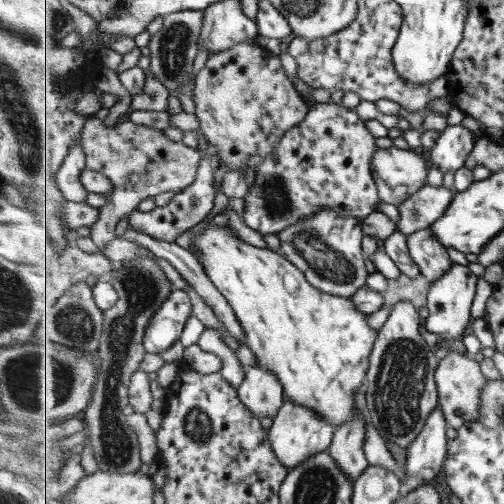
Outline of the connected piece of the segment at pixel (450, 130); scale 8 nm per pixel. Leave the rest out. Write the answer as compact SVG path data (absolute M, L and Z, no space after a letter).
M460 123L449 125L426 156L441 172L451 171L456 174L461 167L466 166L467 157L475 145L475 133L469 128Z

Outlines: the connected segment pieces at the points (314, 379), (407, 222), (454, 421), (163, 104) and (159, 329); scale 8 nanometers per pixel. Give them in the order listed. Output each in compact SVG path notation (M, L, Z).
M209 220L205 229L195 236L189 250L191 247L200 253L198 260L203 264L206 276L234 309L245 331L246 344L256 356L257 365L279 378L285 396L329 419L335 430L351 422L353 415L359 413L354 394L367 380L371 353L379 336L379 330L375 331L367 324L367 314L357 309L349 297L329 295L314 288L305 274L281 252L255 247L231 234L229 226L213 226Z
M427 184L420 188L399 207L401 220L397 224L398 231L410 236L419 229L431 227L447 212L455 195L453 190L443 185L437 187Z
M457 351L443 352L439 367L436 369L435 379L438 385L441 408L445 412L449 427L458 431L459 428L465 427L467 422L479 418L482 394L488 386L488 380L481 372L481 364L474 360L472 355Z
M149 69L143 94L131 96L129 112L142 110L165 111L167 110L167 98L169 98L169 94L171 95L171 90Z
M173 290L147 327L144 336L146 350L159 355L171 348L177 340L181 340L183 329L192 317L191 296L184 290Z

